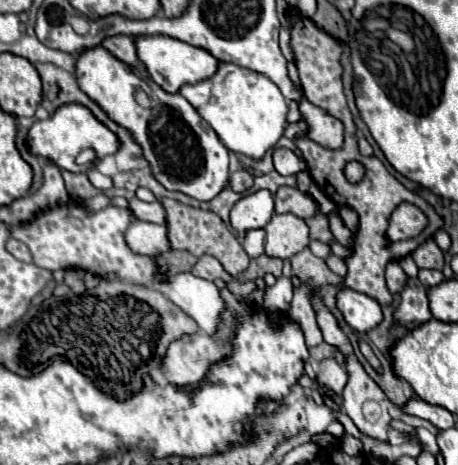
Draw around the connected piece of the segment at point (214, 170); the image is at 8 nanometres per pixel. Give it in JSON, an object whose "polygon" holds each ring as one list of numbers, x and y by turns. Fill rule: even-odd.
{"polygon":[[98,46,78,56,76,78,80,88,122,128,126,128,134,142,142,148,152,176,166,188,182,192,200,202,208,202,218,196,230,184,230,152,220,142,216,132,198,116,192,104,182,94,168,94,152,78,124,66,124,62,112,58,108,50],[144,90,150,98,150,106,142,108,136,100,136,92]]}

